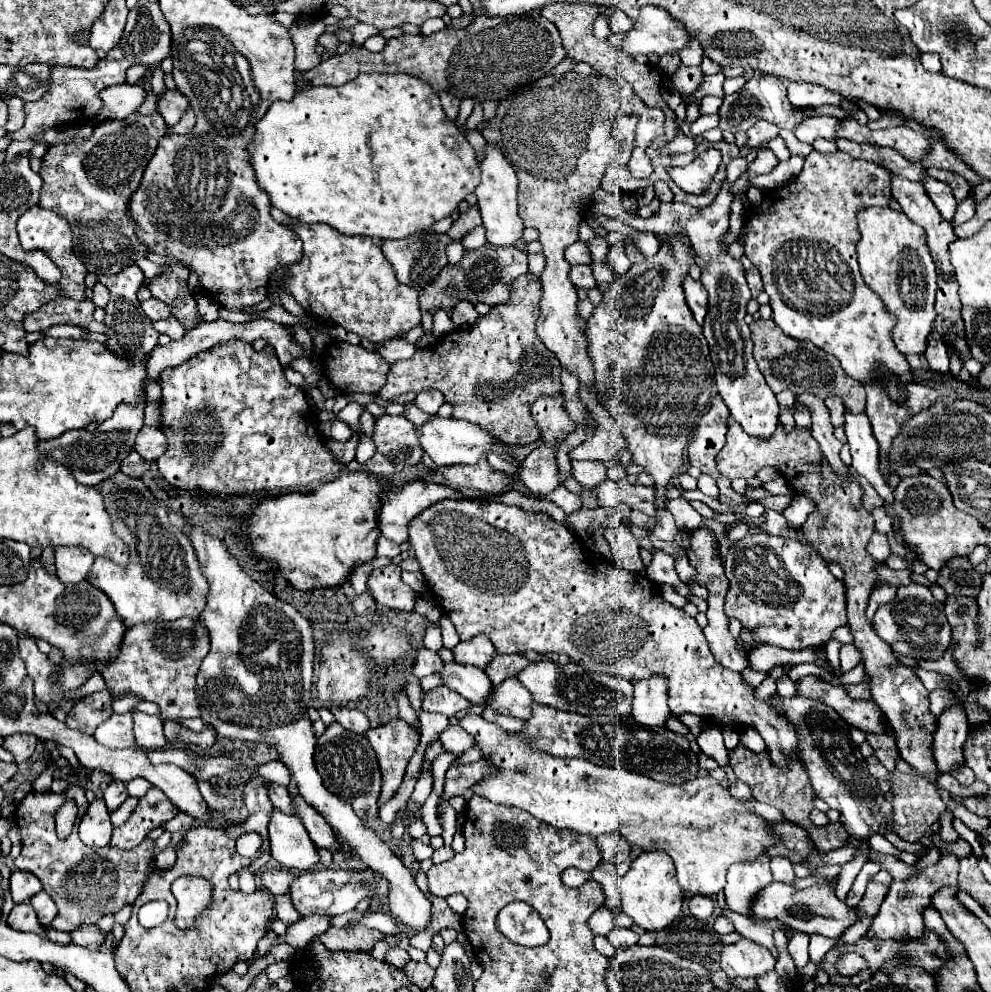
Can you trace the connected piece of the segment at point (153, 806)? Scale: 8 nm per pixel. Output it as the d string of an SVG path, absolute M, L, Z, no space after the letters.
M151 788L143 798L139 798L139 804L135 806L127 822L113 830L111 846L123 850L131 850L139 846L149 834L149 830L169 822L175 816L175 812L177 808L169 802L169 798L165 798L161 790Z

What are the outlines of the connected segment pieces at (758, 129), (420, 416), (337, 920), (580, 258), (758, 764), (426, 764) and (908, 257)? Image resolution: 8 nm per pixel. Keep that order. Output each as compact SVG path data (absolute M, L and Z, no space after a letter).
M759 120L757 124L753 124L753 128L747 132L747 136L749 136L749 140L747 140L749 148L757 148L759 150L763 142L779 136L779 128L769 124L769 122L765 122L765 120Z
M407 404L405 406L405 410L403 410L403 416L405 418L409 418L415 426L421 426L421 424L425 424L431 416L429 414L425 414L425 412L421 412L417 406L413 406L413 404Z
M370 909L367 910L367 912L364 912L363 914L357 912L357 910L352 910L351 912L347 912L345 914L333 917L331 919L331 926L341 928L344 927L346 924L348 924L350 919L361 919L362 917L365 917L372 913L373 912Z
M575 242L565 248L565 260L575 266L575 264L591 264L591 252L585 242Z
M739 742L733 750L729 750L729 764L731 764L737 780L743 780L751 788L751 794L755 800L777 808L785 816L785 820L789 820L797 826L805 826L809 840L813 842L813 846L817 846L817 850L829 852L829 850L845 846L847 838L843 838L845 836L843 826L835 826L835 830L831 832L831 838L819 838L819 828L809 820L809 812L813 810L815 792L811 788L811 782L809 782L807 772L801 762L789 762L789 770L785 774L777 774L777 766L773 766L773 762L769 762L767 750L757 754L757 752L751 752L743 742Z
M439 740L431 742L431 744L427 746L427 750L425 750L425 760L423 760L423 768L421 768L421 772L431 770L431 762L433 762L439 754L443 754L443 752L445 752L445 750L443 750L443 746L441 746Z
M869 208L859 212L859 232L861 238L857 242L857 258L861 266L861 274L865 284L883 300L885 308L897 316L897 324L893 328L893 342L899 348L901 354L923 354L927 346L927 336L933 330L933 322L937 318L935 314L935 290L937 290L937 276L935 276L935 264L927 246L925 230L911 222L903 212L895 212L891 208Z

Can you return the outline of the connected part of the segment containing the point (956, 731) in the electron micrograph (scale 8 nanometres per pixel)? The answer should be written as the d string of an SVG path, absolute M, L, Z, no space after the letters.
M961 704L947 708L939 716L939 728L935 732L935 742L933 742L933 752L939 772L951 772L965 764L963 744L967 740L967 732L969 726Z

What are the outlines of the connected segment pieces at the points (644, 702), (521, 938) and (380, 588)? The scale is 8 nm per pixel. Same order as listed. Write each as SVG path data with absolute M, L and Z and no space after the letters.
M649 678L633 682L633 706L631 716L643 726L665 726L669 718L667 706L667 682L665 678Z
M509 902L497 916L497 930L521 946L543 946L549 940L545 922L525 902Z
M397 564L371 570L367 576L367 590L381 606L395 610L413 610L415 592L403 584L401 568Z

